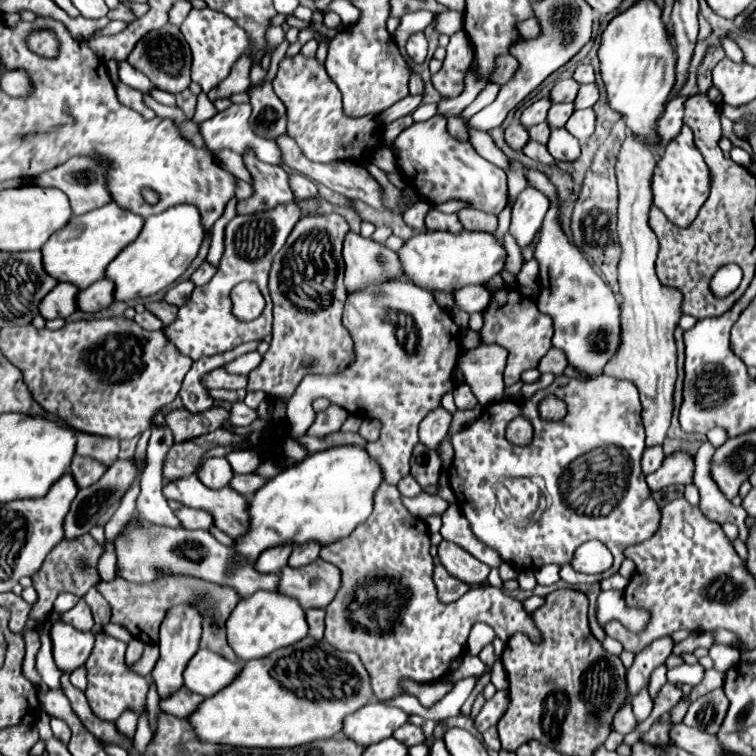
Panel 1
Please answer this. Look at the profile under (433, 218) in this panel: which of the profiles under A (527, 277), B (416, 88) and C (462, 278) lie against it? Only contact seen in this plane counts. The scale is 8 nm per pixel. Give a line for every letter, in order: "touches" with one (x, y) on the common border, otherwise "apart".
A: apart
B: apart
C: touches (443, 230)

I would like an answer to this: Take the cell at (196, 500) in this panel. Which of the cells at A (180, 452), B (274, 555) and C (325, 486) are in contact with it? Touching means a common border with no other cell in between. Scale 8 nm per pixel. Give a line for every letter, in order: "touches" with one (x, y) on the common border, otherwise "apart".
A: touches (179, 478)
B: apart
C: touches (249, 521)

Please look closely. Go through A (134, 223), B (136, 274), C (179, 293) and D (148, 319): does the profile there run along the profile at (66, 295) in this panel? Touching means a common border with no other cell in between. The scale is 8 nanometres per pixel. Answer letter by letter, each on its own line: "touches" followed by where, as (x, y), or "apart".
A: touches (71, 282)
B: apart
C: apart
D: apart

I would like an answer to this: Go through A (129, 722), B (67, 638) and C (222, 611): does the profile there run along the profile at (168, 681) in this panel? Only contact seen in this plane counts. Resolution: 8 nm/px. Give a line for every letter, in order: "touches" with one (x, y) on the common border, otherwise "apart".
A: apart
B: apart
C: touches (188, 605)

